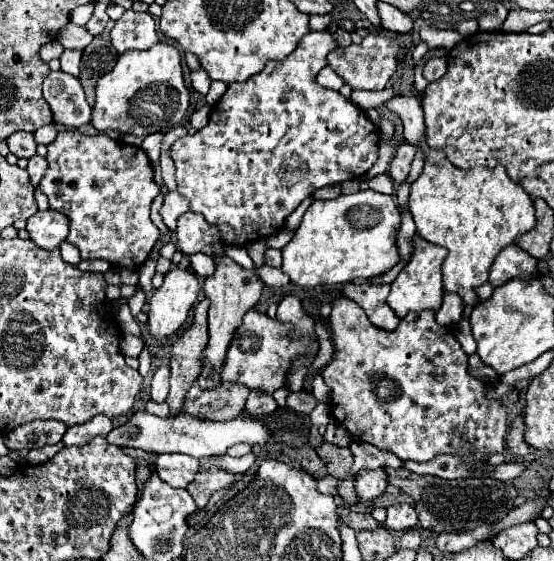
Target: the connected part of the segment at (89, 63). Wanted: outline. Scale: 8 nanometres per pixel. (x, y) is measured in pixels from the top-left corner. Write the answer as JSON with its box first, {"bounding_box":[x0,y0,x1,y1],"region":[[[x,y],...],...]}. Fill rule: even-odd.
{"bounding_box":[80,24,118,106],"region":[[[112,24],[104,28],[104,32],[100,36],[96,36],[82,54],[82,64],[80,64],[80,84],[84,86],[86,92],[86,100],[90,106],[94,106],[94,86],[98,82],[100,76],[108,74],[116,60],[118,60],[118,52],[114,50],[112,42],[110,42],[110,30]]]}

